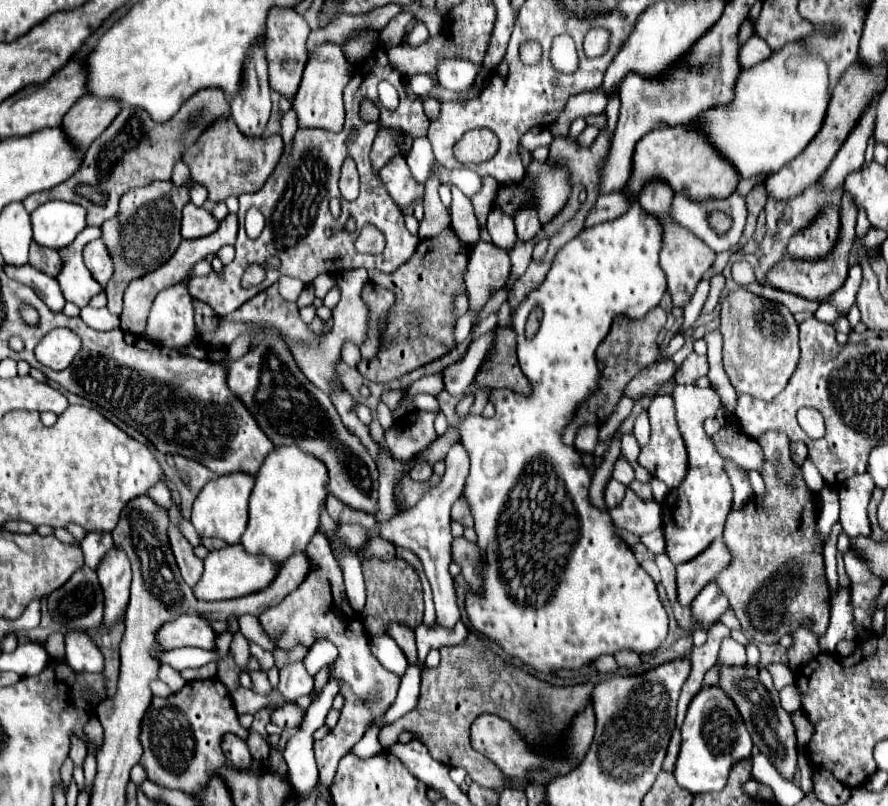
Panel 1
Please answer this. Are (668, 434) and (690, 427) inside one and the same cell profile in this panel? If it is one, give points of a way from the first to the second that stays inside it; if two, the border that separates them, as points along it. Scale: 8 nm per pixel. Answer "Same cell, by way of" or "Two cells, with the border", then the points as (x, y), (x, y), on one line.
Two cells, with the border (670, 395), (672, 397), (672, 400), (674, 401), (676, 411), (676, 424), (679, 428), (680, 436), (683, 437), (684, 448), (687, 448), (686, 470)

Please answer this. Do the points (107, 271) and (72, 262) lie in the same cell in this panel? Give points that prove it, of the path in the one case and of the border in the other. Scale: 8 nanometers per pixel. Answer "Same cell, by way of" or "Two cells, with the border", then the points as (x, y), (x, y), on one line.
Two cells, with the border (102, 238), (87, 243), (85, 247), (83, 247), (82, 256), (85, 267), (89, 269), (91, 275), (95, 278), (95, 281), (98, 281), (104, 288)

